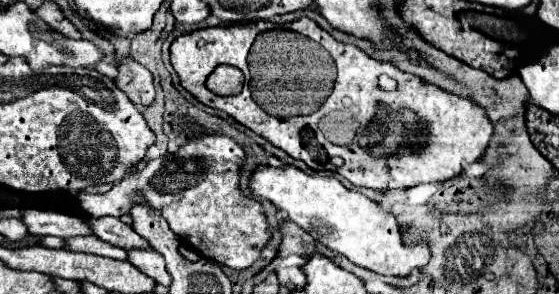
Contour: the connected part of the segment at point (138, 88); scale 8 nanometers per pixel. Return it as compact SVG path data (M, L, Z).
M126 58L120 66L118 66L118 78L116 84L122 88L122 92L138 106L138 108L146 108L154 104L156 98L156 90L154 90L154 82L152 82L152 72L148 68L144 68L142 64L138 64L132 58Z

